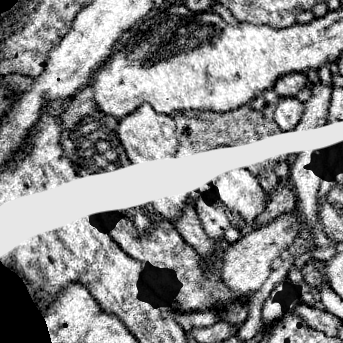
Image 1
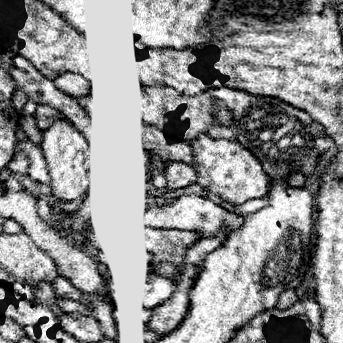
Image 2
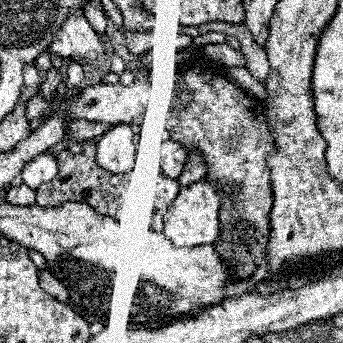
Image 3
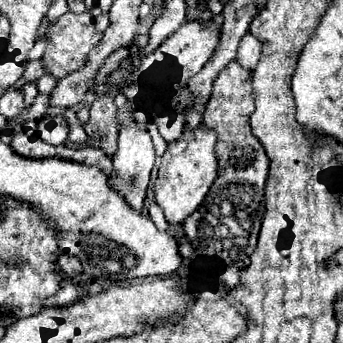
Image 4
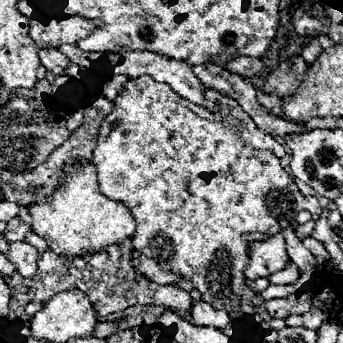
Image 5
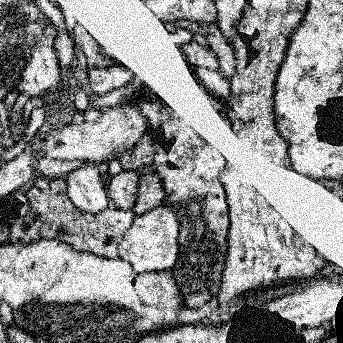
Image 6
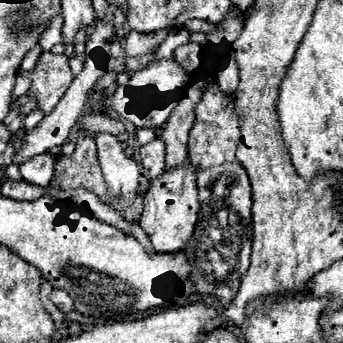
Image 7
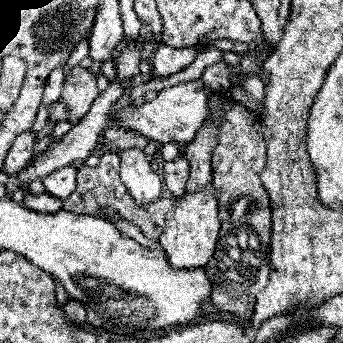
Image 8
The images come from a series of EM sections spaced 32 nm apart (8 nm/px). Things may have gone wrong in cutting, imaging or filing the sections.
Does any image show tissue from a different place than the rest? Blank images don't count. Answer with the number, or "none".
5

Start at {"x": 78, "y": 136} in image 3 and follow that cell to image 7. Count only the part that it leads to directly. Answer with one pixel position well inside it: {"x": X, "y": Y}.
{"x": 94, "y": 123}

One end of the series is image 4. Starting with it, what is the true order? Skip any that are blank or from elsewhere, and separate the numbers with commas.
4, 2, 7, 8, 1, 6, 3

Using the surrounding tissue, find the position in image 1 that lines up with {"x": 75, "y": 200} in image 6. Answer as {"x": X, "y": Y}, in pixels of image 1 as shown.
{"x": 244, "y": 173}

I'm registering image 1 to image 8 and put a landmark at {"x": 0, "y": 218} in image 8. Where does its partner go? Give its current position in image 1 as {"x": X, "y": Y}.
{"x": 317, "y": 50}

